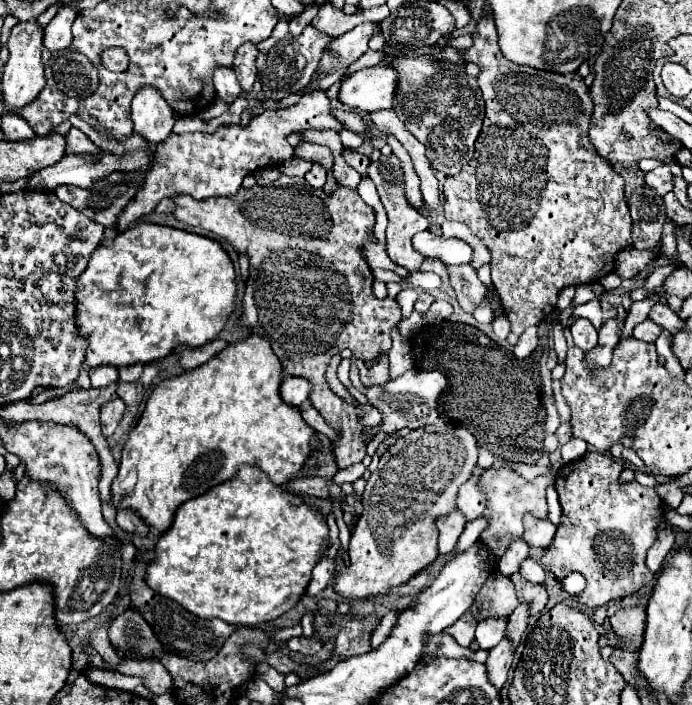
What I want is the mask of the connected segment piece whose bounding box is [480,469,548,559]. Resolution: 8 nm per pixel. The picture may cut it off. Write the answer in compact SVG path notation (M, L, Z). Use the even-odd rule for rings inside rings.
M486 469L482 479L480 479L480 487L488 495L488 505L486 505L484 517L490 521L490 527L480 535L480 541L496 555L496 559L504 553L504 545L508 545L514 537L522 537L522 515L524 515L524 511L534 511L534 515L544 515L544 517L548 515L546 497L528 495L528 491L522 491L524 485L526 485L526 479L522 479L520 475L516 475L510 469L500 469L500 471ZM532 499L534 499L534 507L532 507Z

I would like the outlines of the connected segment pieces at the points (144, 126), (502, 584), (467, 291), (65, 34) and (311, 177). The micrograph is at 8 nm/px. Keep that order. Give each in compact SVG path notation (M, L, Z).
M142 87L136 97L132 99L132 123L134 133L146 139L152 145L162 143L176 123L176 115L172 115L172 109L168 103L164 103L164 97L152 87Z
M494 571L490 579L482 585L470 611L476 621L484 621L490 617L510 615L516 607L518 607L518 599L516 599L512 581L500 575L498 571Z
M448 265L450 285L456 293L456 299L464 311L474 311L486 299L486 287L476 277L476 271L470 265Z
M64 5L58 9L56 17L46 25L44 29L44 47L52 53L64 51L72 43L72 23L76 19L76 11L70 5Z
M314 163L314 165L312 165L312 169L306 173L306 177L304 177L304 179L308 181L308 185L310 185L312 189L322 189L322 187L324 187L324 183L326 183L326 169L324 169L322 165Z

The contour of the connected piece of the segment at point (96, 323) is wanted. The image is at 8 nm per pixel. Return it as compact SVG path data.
M138 223L116 235L110 247L100 245L86 271L76 281L76 329L88 341L84 363L90 369L100 365L130 367L134 363L152 363L168 357L176 347L200 347L212 341L226 325L234 309L236 271L226 251L212 239L196 233Z

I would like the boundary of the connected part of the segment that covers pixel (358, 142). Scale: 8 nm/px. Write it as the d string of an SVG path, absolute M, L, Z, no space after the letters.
M342 131L340 139L342 139L343 147L347 149L355 150L363 144L362 138L352 131Z

